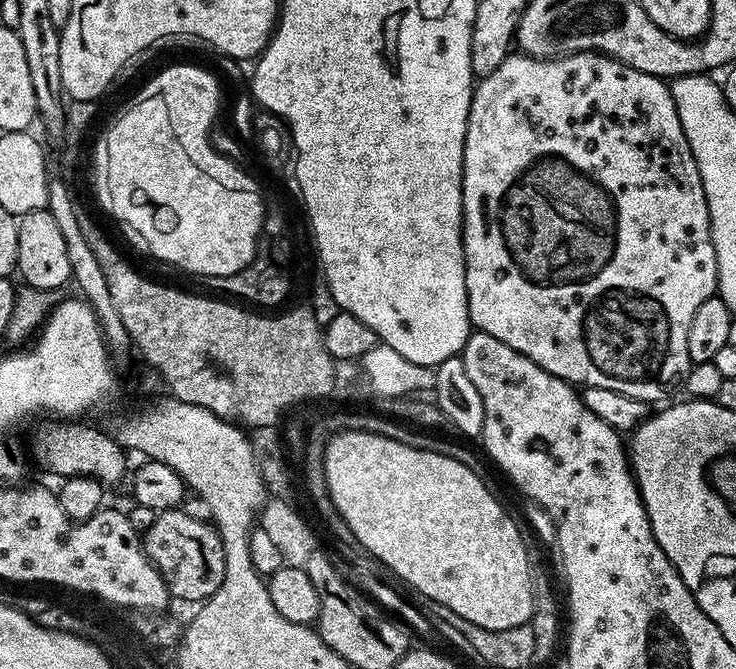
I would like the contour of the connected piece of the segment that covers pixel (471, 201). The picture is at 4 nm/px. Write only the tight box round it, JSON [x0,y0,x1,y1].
[462,52,718,402]

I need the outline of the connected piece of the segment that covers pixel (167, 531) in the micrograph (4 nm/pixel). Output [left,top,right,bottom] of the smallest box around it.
[142,508,224,602]

